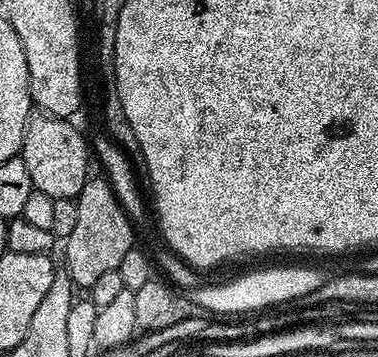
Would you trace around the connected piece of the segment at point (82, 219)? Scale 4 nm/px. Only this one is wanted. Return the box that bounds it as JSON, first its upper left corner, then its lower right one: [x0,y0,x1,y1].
[63,176,137,291]

